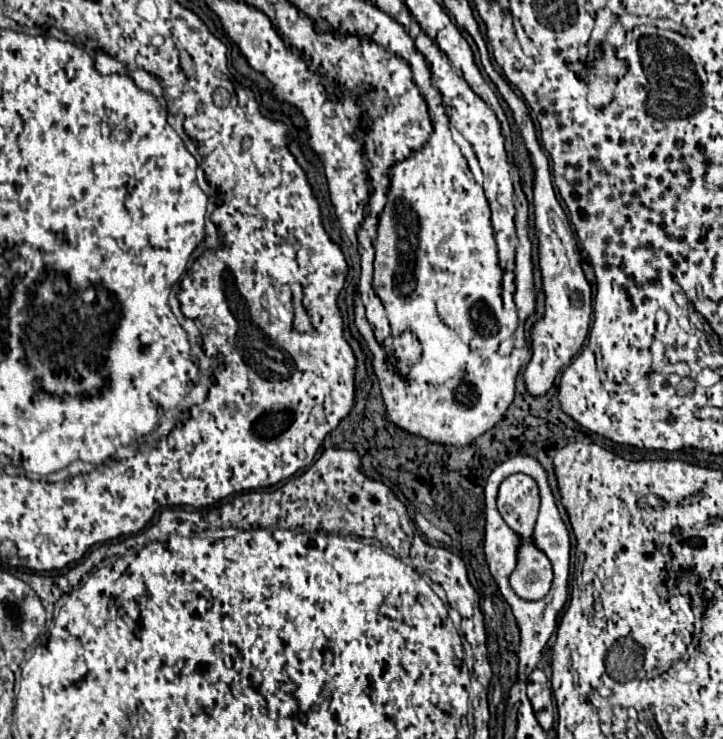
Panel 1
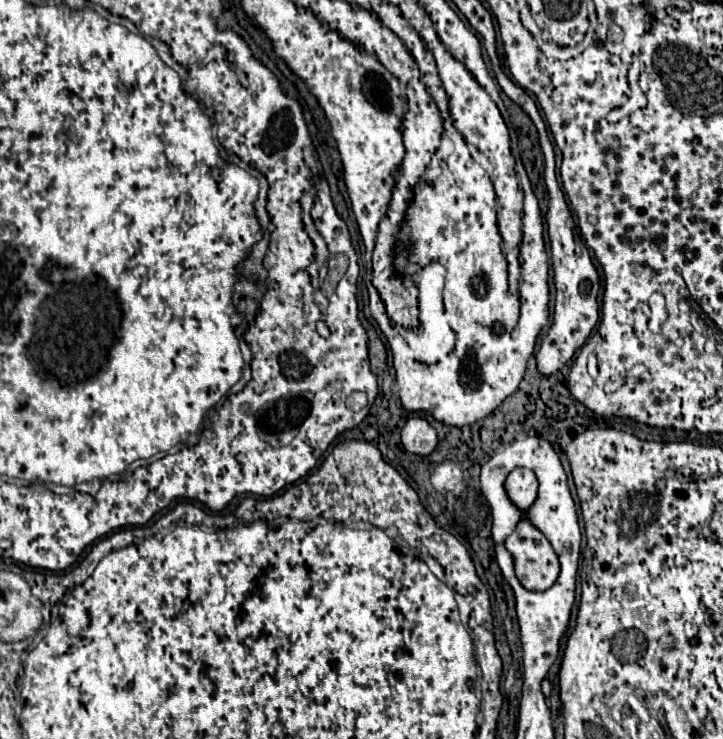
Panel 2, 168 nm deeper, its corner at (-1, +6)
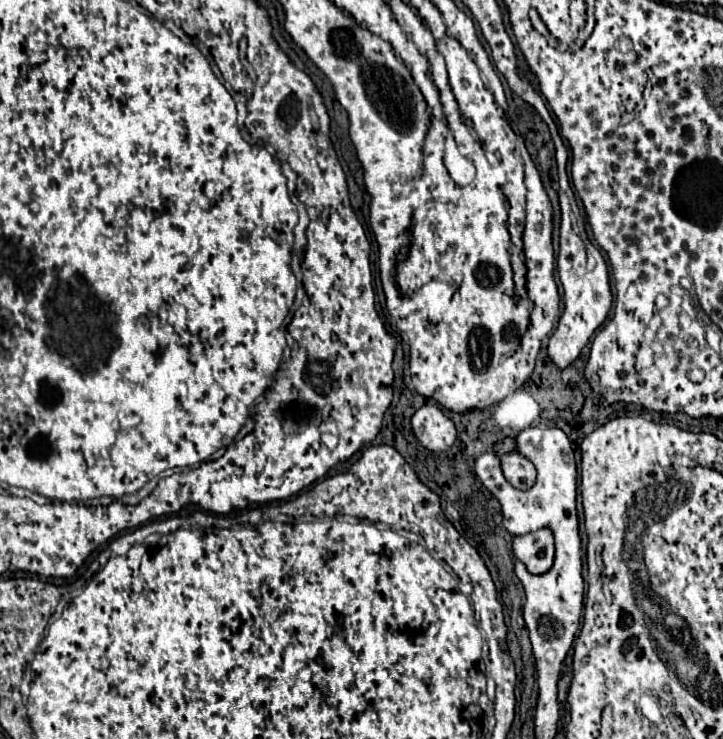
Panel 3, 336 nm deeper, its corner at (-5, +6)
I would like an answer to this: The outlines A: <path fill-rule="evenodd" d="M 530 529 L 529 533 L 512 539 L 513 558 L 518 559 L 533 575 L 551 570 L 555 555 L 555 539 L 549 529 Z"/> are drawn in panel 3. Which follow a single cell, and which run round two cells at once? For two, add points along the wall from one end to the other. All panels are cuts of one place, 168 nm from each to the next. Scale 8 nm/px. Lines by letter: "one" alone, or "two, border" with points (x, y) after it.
A: one

